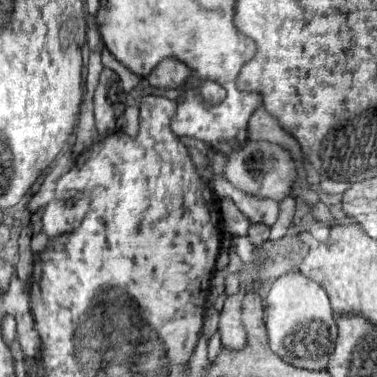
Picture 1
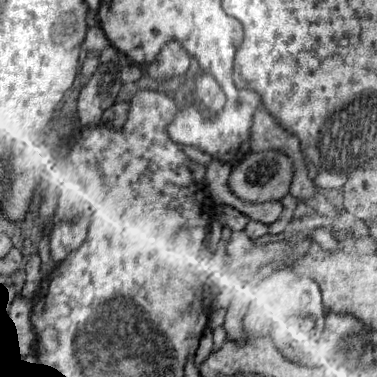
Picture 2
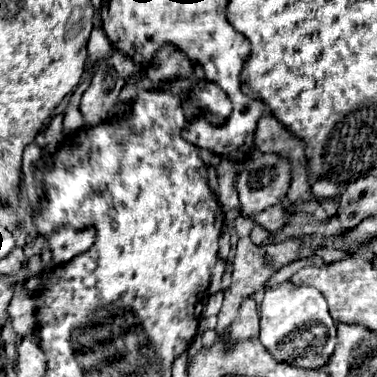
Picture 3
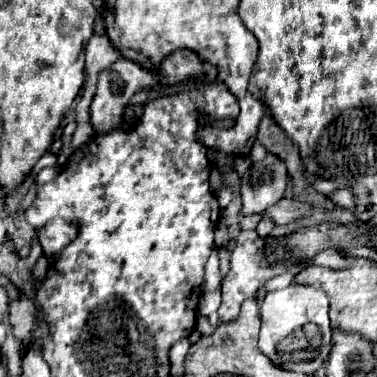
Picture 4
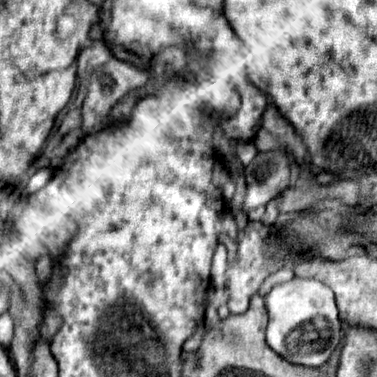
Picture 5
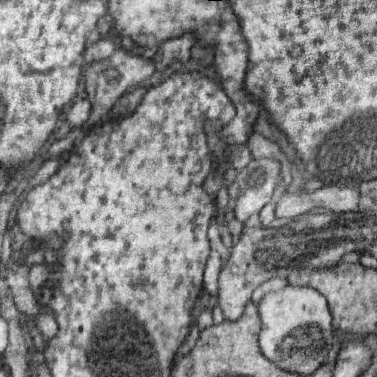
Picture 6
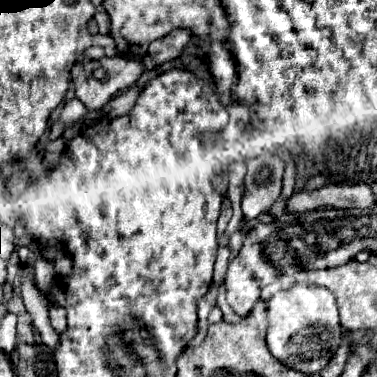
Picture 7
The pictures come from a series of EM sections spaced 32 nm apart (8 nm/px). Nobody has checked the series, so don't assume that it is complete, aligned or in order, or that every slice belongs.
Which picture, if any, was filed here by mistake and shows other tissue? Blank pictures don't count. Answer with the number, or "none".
none

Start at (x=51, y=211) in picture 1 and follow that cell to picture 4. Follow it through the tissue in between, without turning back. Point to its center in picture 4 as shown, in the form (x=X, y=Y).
(x=56, y=236)

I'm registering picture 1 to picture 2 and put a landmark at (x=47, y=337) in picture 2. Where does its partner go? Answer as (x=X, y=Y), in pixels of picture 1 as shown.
(x=52, y=333)

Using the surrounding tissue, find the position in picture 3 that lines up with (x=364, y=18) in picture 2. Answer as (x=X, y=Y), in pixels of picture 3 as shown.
(x=363, y=26)

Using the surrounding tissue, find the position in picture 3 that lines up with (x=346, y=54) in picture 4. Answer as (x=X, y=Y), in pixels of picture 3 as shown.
(x=346, y=56)

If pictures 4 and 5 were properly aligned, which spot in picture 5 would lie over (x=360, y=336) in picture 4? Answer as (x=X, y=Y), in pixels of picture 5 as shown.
(x=370, y=327)

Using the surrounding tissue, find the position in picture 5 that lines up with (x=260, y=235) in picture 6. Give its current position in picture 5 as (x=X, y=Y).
(x=266, y=229)

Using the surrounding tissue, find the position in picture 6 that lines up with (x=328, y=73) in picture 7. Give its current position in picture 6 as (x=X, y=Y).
(x=337, y=70)

